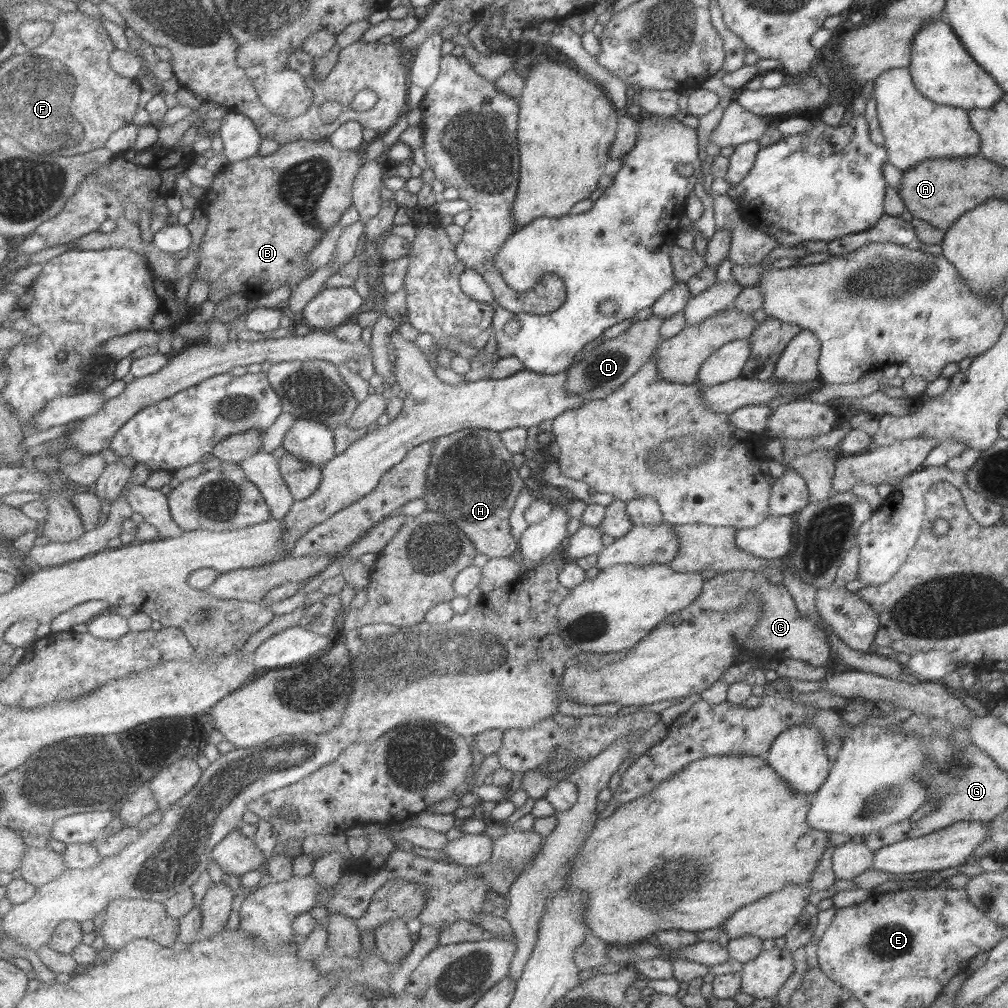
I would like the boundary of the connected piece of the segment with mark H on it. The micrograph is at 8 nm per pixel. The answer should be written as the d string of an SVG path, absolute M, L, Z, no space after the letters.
M464 428L463 430L450 434L449 436L437 438L435 442L436 445L433 451L431 466L428 470L428 492L427 497L425 497L428 501L429 510L440 513L442 516L449 518L449 520L457 525L457 527L467 533L468 536L472 538L479 555L485 555L489 560L515 557L520 550L520 545L517 539L511 536L509 513L513 510L515 502L517 502L519 492L525 488L525 480L519 477L519 470L517 466L513 464L513 453L507 448L504 440L502 440L500 431L495 431L489 428L481 428L479 430L477 428Z

